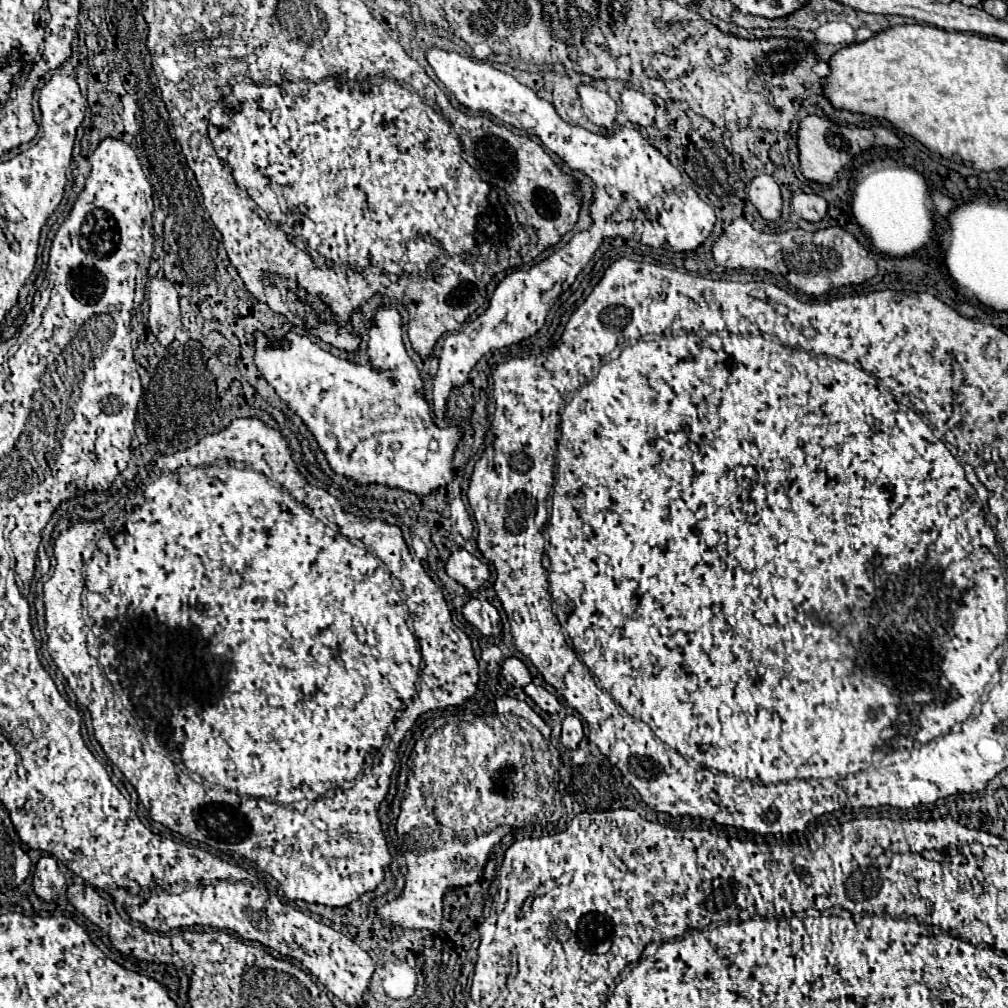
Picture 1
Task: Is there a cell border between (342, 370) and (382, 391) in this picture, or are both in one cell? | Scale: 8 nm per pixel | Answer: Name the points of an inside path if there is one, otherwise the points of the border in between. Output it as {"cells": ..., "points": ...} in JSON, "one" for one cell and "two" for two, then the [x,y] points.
{"cells":"one","points":[[362,382]]}

